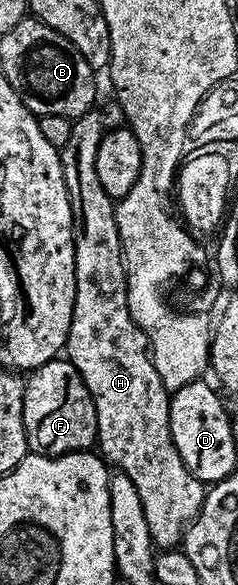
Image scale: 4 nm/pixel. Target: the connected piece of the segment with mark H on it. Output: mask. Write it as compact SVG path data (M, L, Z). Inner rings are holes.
M98 109L74 119L69 140L61 148L63 179L71 201L71 225L75 227L75 299L73 316L67 333L65 357L73 363L85 380L85 388L93 395L97 412L97 450L112 467L133 480L137 496L141 496L141 508L145 508L145 521L149 523L149 536L156 547L175 548L183 541L183 531L203 507L204 483L199 482L185 468L169 428L169 391L161 384L161 376L155 367L155 359L149 349L143 329L133 320L127 307L127 269L123 263L123 245L117 232L115 202L101 188L97 176L97 144L105 133L103 118Z

